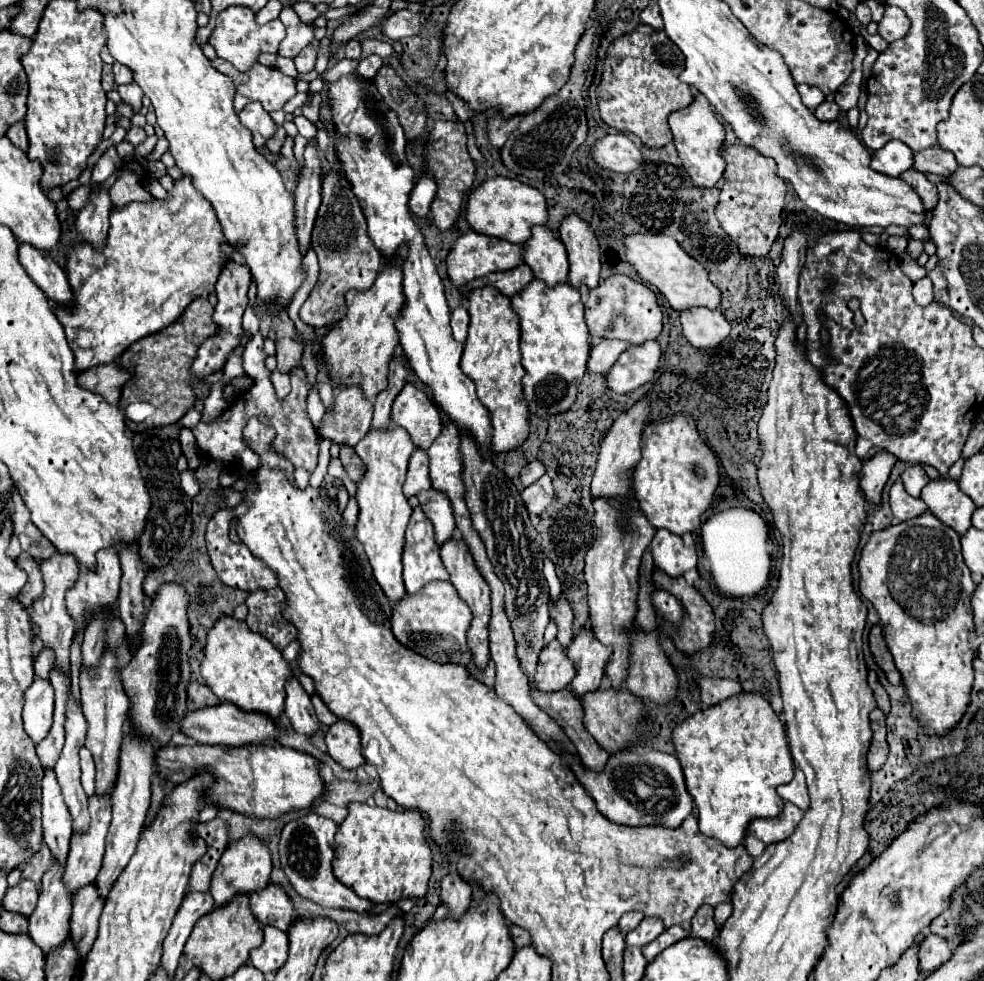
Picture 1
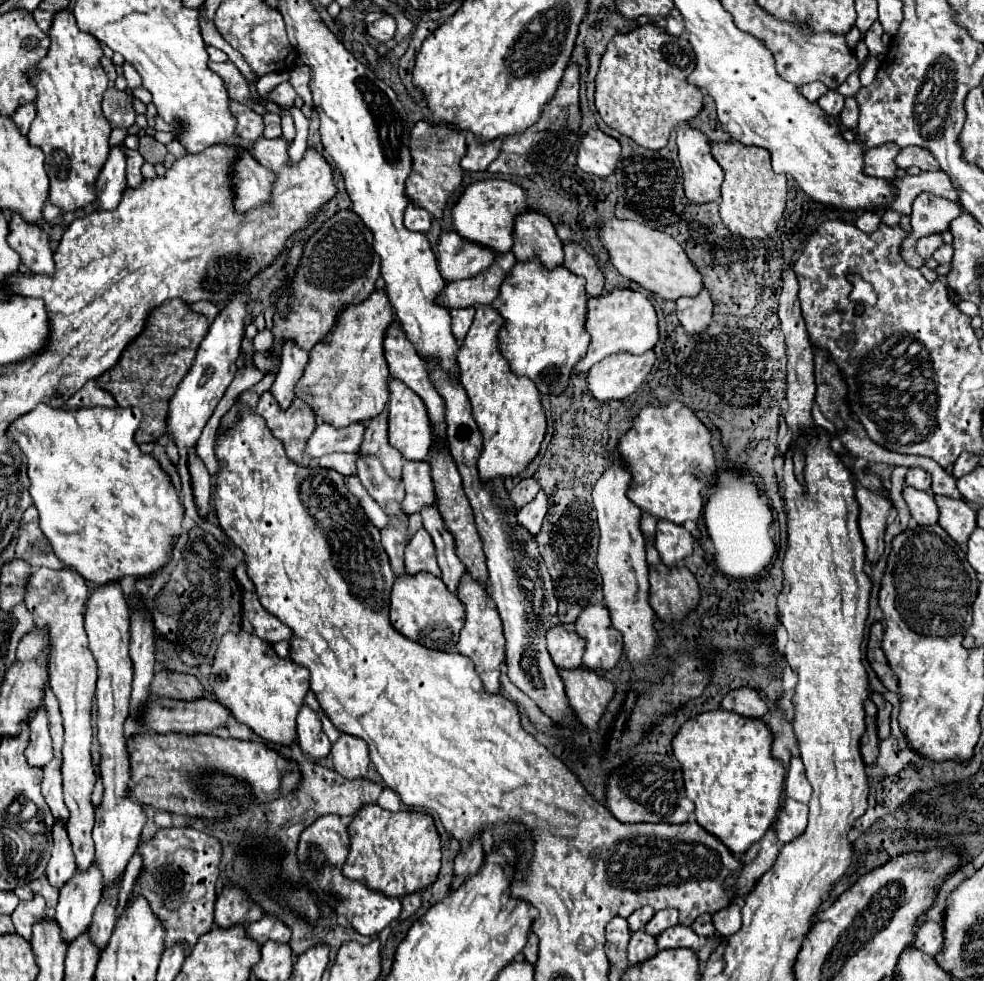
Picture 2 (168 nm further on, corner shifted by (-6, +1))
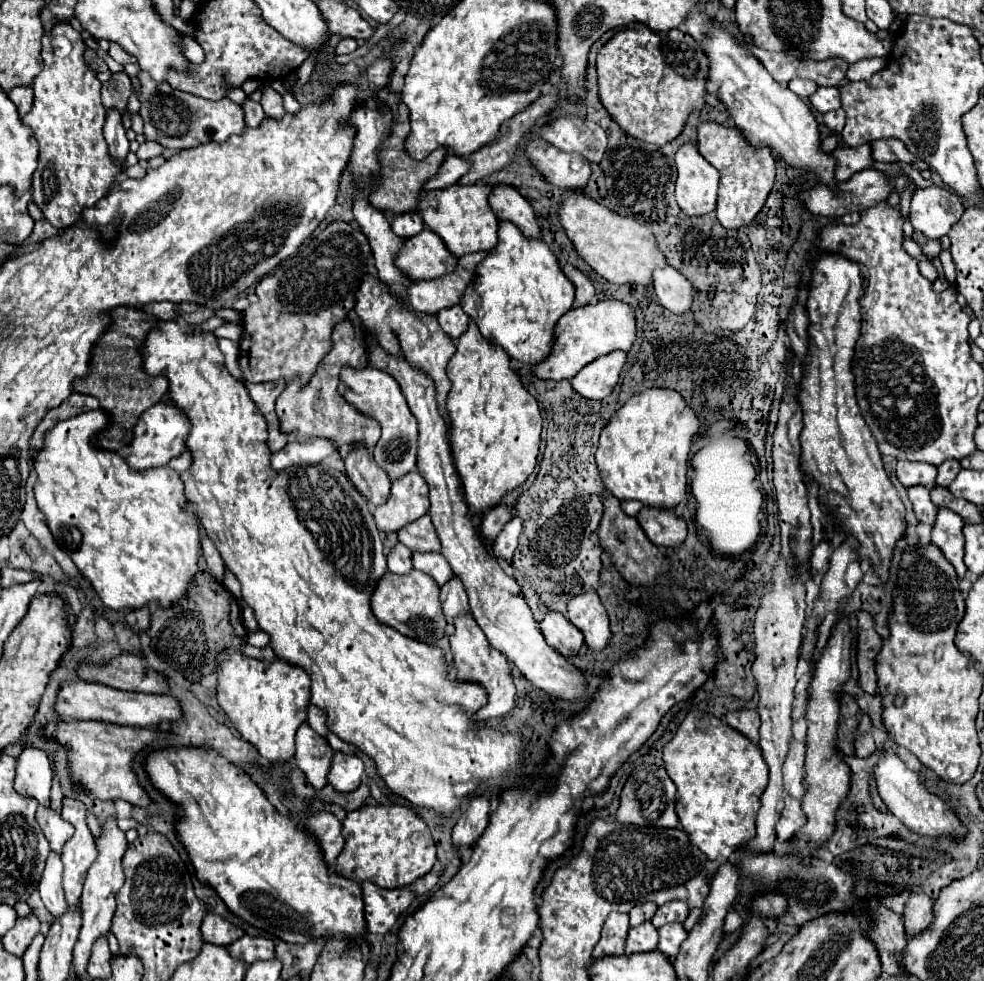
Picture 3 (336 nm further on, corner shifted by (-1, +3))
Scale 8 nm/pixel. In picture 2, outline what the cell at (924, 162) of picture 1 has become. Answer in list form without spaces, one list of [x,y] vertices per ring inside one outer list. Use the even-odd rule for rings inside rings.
[[[904,147],[904,149],[900,149],[896,165],[902,167],[902,169],[918,165],[922,171],[938,171],[940,169],[938,161],[926,149],[920,149],[920,147]]]

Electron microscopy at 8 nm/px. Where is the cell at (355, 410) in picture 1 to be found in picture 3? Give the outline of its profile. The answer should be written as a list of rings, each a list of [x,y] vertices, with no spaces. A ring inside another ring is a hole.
[[[311,439],[305,443],[291,441],[281,451],[273,453],[271,467],[275,471],[281,471],[281,469],[287,469],[291,465],[301,465],[301,463],[315,465],[315,463],[321,463],[325,457],[335,455],[335,453],[339,453],[337,443],[333,443],[329,439]]]

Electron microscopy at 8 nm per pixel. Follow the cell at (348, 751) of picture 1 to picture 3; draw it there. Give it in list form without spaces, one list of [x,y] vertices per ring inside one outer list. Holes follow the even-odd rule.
[[[335,751],[327,781],[337,791],[355,791],[361,783],[363,761],[357,755],[345,755],[343,751]]]

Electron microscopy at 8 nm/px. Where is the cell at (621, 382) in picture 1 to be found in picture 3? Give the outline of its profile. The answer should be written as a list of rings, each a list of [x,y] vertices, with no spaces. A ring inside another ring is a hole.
[[[611,351],[609,355],[601,355],[597,361],[585,365],[581,373],[571,379],[573,389],[585,399],[605,399],[611,395],[613,387],[619,383],[621,369],[627,363],[625,351]]]

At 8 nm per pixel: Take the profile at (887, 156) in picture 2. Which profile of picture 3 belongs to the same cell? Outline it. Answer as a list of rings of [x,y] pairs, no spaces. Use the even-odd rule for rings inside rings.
[[[861,145],[861,147],[837,147],[833,151],[833,155],[837,155],[837,159],[839,159],[837,181],[841,181],[841,183],[851,179],[857,171],[871,169],[873,163],[875,163],[869,145]]]

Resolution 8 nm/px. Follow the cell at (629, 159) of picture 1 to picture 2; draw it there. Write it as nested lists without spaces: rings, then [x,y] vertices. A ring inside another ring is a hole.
[[[588,129],[588,133],[584,133],[580,139],[576,163],[586,173],[608,177],[612,175],[618,157],[620,157],[620,143],[614,137],[602,133],[600,129]]]

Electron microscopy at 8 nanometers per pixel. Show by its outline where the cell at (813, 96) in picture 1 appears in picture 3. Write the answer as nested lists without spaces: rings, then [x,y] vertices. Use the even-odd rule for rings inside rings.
[[[793,79],[793,81],[789,83],[789,89],[791,89],[791,91],[795,91],[799,97],[809,99],[809,97],[817,91],[817,83],[807,81],[807,79]]]

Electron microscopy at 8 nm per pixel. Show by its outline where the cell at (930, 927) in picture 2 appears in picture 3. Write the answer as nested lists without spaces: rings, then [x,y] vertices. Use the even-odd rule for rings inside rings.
[[[911,895],[905,903],[905,931],[915,937],[923,933],[933,921],[933,901],[927,895]]]

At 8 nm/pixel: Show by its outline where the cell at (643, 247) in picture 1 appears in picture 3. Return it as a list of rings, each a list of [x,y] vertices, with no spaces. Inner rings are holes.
[[[565,195],[559,209],[561,225],[567,237],[573,241],[577,253],[593,267],[601,277],[611,283],[629,283],[629,285],[653,285],[653,271],[667,267],[667,257],[657,247],[653,231],[645,225],[639,225],[631,217],[621,217],[609,211],[605,205],[597,203],[585,195]]]

